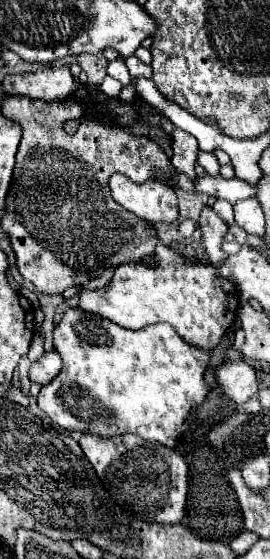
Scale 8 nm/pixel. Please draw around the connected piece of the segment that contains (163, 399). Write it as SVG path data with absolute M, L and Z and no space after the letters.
M68 309L62 321L54 329L54 347L62 355L62 369L54 383L40 389L38 407L60 427L78 433L100 435L104 439L134 433L144 441L154 441L166 447L178 447L184 433L184 423L192 407L200 405L210 387L204 381L204 373L210 363L210 353L194 349L178 337L176 329L166 323L142 327L138 331L124 329L82 309Z

